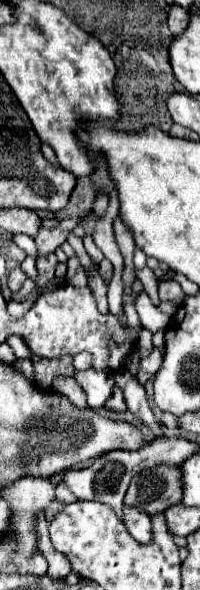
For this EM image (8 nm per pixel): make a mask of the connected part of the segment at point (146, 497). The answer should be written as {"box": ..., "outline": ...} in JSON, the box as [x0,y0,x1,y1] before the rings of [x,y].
{"box":[125,466,183,514],"outline":[[[153,466],[141,470],[133,480],[125,494],[125,504],[135,506],[145,514],[163,512],[173,504],[183,500],[181,486],[181,468],[179,466]]]}

